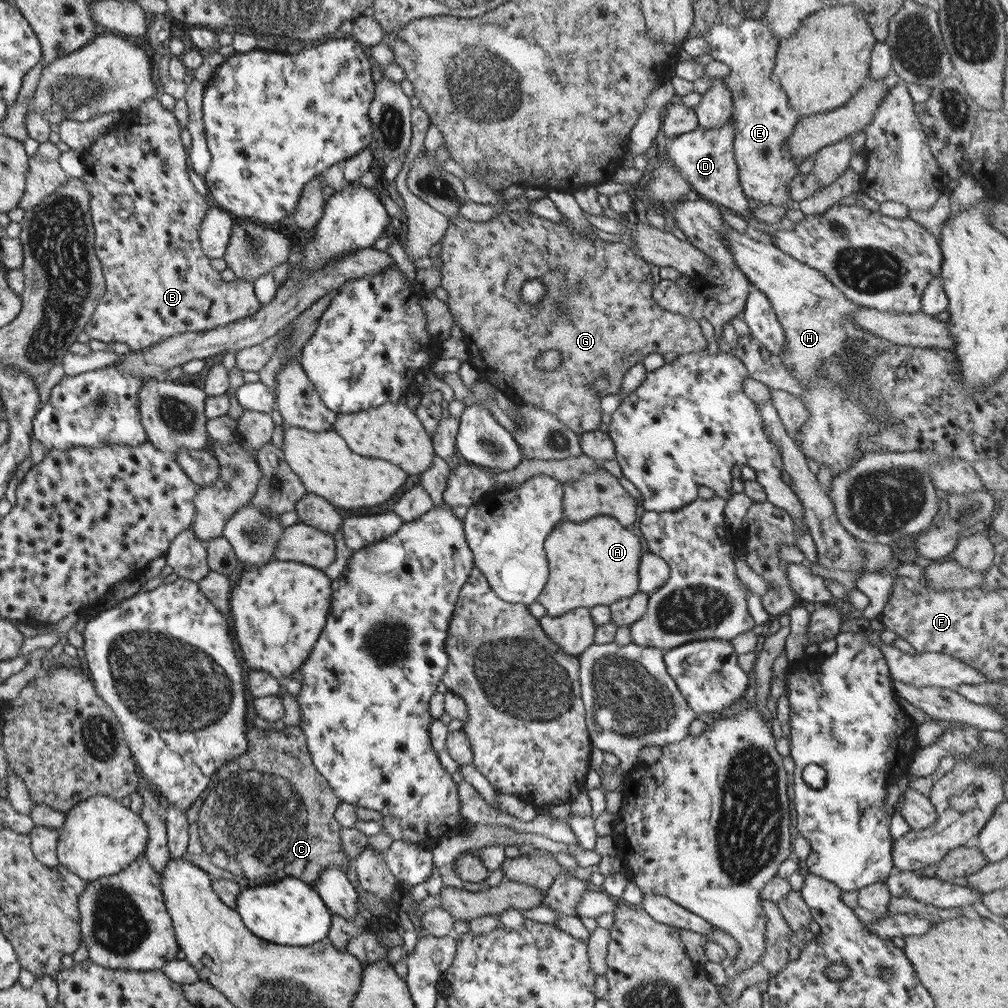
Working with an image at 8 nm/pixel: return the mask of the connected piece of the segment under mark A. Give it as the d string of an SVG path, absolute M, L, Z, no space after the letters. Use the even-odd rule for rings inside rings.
M598 515L581 523L573 523L563 519L558 525L555 526L555 528L553 528L553 530L551 530L551 532L549 532L549 535L545 537L545 540L543 541L543 550L546 554L548 562L548 575L546 580L547 582L543 586L542 593L537 596L536 602L543 606L547 616L558 617L559 615L565 614L566 612L579 607L590 609L595 605L609 606L611 603L617 602L617 600L620 600L621 598L629 598L629 596L633 596L633 594L638 591L638 558L641 554L641 544L639 543L639 538L632 534L630 528L620 526L619 522L616 522L611 517Z

